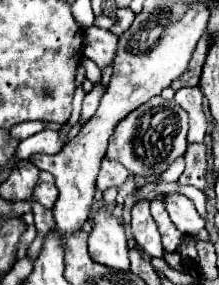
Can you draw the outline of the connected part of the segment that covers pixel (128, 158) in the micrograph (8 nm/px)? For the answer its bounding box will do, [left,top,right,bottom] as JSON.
[106,96,188,178]

